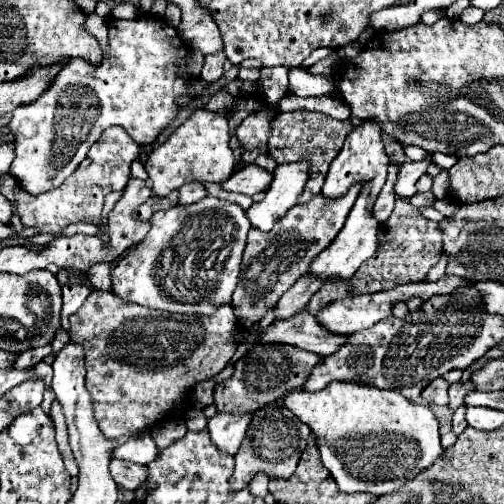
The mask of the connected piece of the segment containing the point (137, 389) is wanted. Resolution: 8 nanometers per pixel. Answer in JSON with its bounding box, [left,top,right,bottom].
[69,289,237,439]

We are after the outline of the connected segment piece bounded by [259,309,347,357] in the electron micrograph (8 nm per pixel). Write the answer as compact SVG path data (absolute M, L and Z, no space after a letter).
M305 309L299 311L299 315L293 315L289 319L277 319L269 327L265 327L259 333L259 339L263 343L283 343L283 345L295 345L305 351L313 351L321 357L335 353L343 343L345 335L333 335L325 331L313 315L309 315Z

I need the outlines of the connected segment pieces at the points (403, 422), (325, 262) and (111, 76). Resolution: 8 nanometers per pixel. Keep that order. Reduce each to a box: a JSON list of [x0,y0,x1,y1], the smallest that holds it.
[[283,381,443,493],[309,183,381,279],[9,15,209,195]]

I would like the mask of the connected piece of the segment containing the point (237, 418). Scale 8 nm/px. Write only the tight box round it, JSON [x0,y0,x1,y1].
[207,411,253,455]

